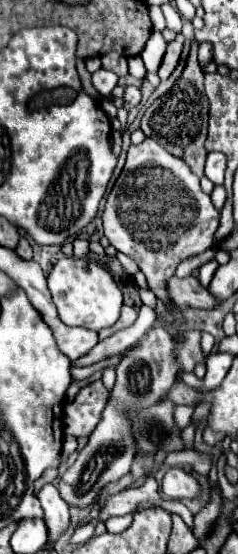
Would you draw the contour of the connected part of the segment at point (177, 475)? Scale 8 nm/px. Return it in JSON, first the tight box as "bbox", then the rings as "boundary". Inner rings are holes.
{"bbox":[161,467,199,499],"boundary":[[[173,467],[165,474],[161,490],[170,499],[193,499],[199,493],[199,483],[183,469]]]}

